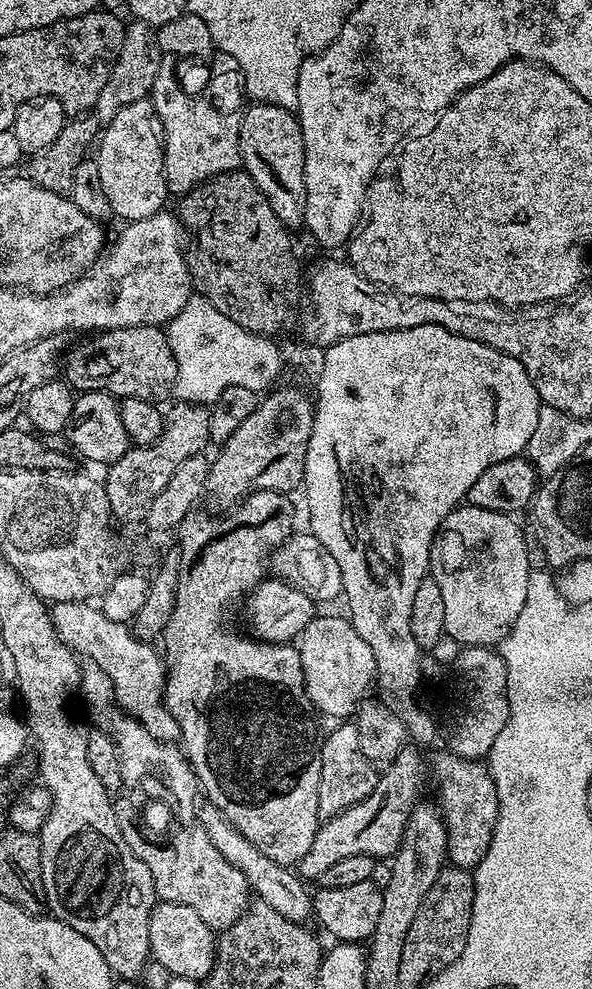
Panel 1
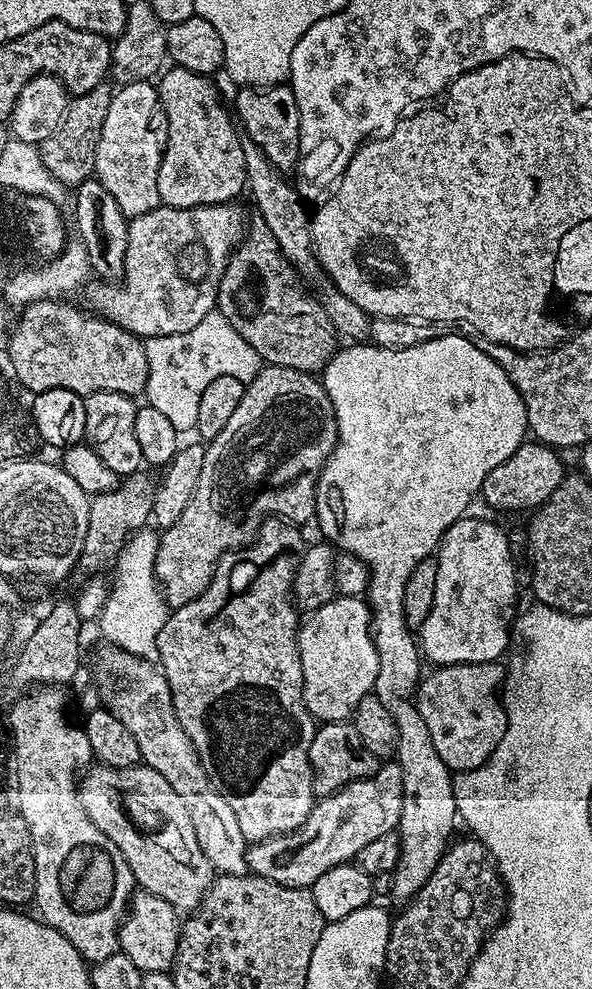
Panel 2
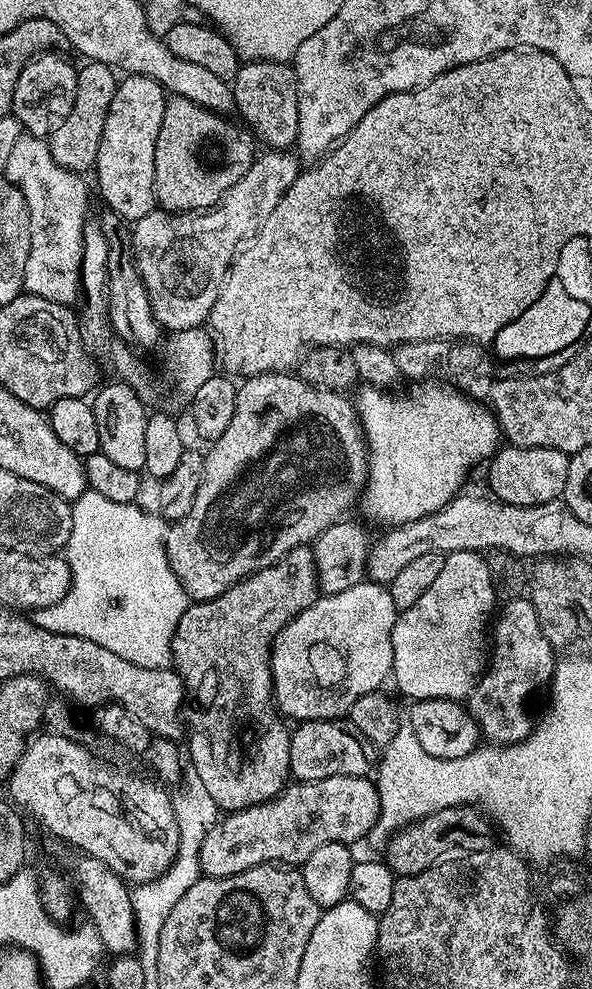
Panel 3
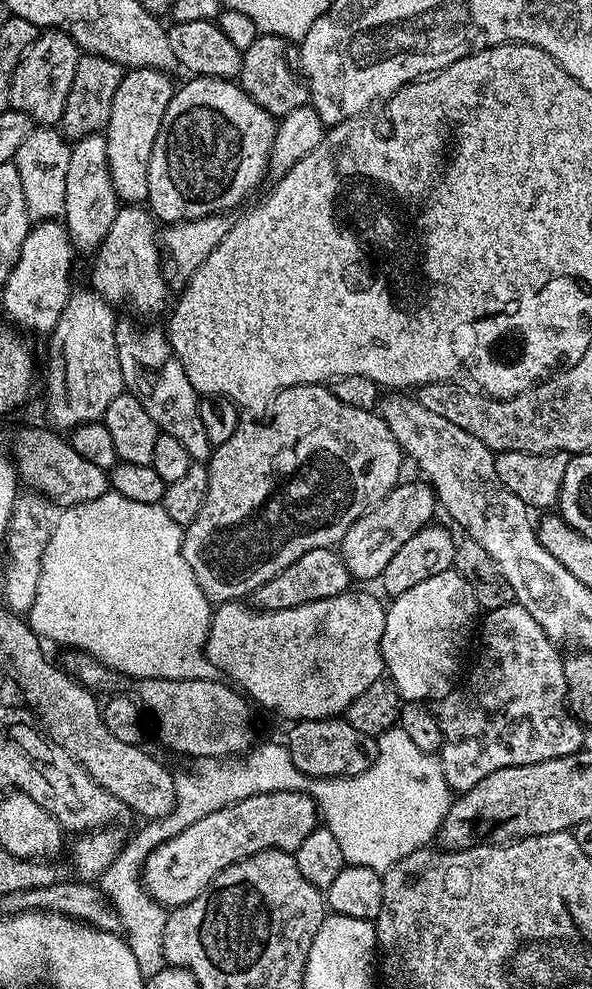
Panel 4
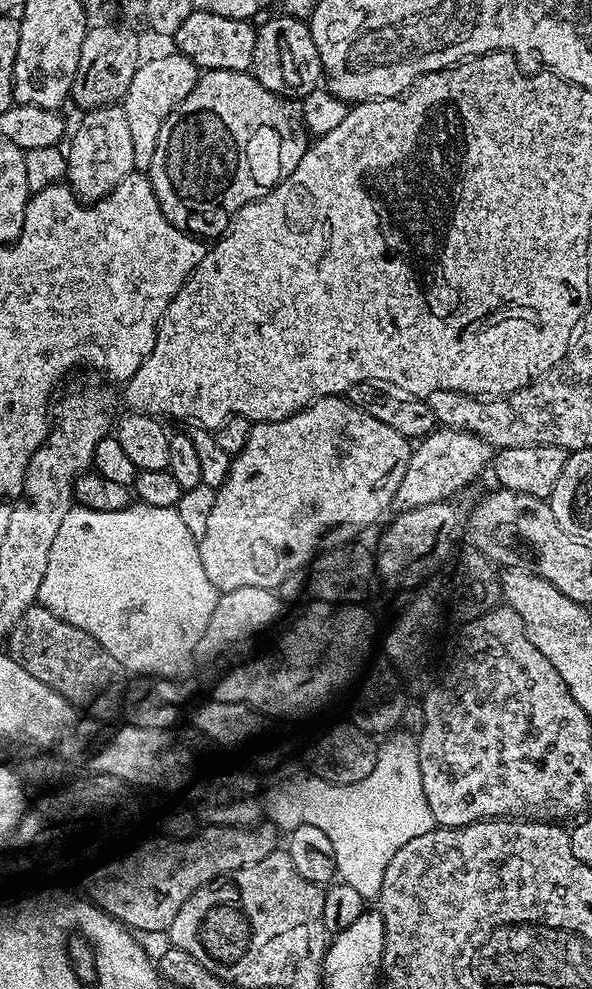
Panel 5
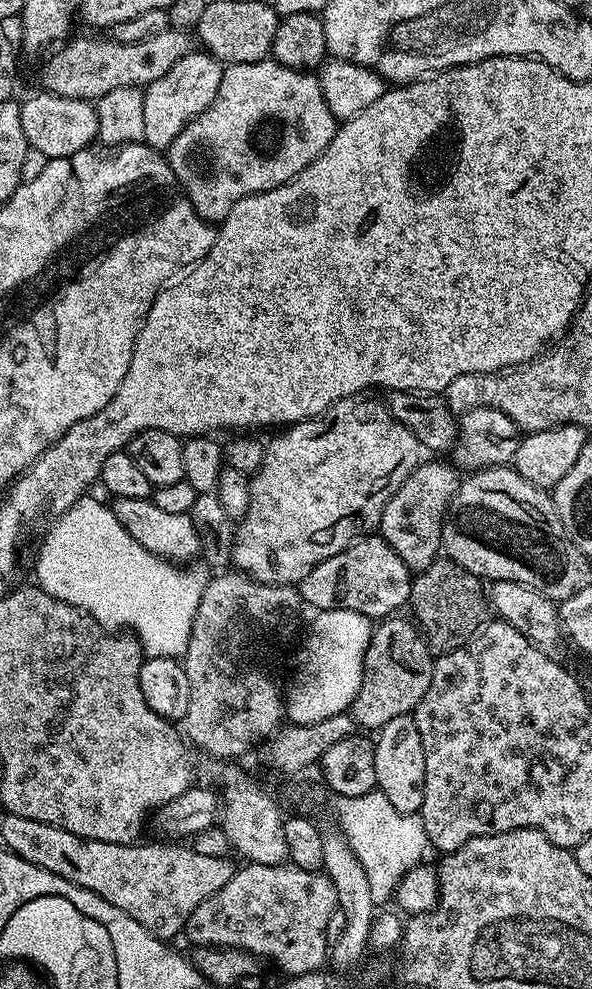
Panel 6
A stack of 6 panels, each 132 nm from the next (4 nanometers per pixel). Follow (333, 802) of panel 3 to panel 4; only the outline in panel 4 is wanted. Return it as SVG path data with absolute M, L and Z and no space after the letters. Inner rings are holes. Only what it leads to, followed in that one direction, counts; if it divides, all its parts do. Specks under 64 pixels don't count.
M271 792L242 798L242 802L214 810L214 814L206 814L206 818L198 818L198 822L186 826L186 830L165 844L159 844L144 864L142 887L165 909L181 908L186 902L198 898L214 877L234 862L266 848L295 853L296 848L306 842L306 834L316 827L316 801L307 792Z

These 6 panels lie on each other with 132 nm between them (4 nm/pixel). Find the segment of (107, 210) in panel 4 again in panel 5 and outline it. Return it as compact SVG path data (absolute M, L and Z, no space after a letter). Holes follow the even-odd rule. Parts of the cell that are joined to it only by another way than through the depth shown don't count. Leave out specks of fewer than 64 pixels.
M107 104L105 108L94 108L83 113L76 133L66 144L67 175L66 183L77 198L85 202L106 198L122 182L124 176L130 175L136 168L134 162L134 145L130 138L130 125L126 123L126 114L120 104Z

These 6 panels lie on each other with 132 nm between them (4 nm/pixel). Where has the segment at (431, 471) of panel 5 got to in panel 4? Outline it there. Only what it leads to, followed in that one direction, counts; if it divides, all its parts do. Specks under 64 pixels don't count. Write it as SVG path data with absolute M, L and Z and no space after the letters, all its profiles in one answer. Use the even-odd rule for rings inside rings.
M412 480L409 484L397 484L385 500L378 502L366 514L362 514L362 518L358 518L358 522L354 522L350 530L346 530L339 542L338 551L346 562L346 570L351 574L353 581L379 581L386 566L390 566L390 558L394 558L394 554L402 550L403 544L410 542L410 538L418 534L418 530L433 523L432 515L438 512L436 494L432 491L431 484L417 480Z

